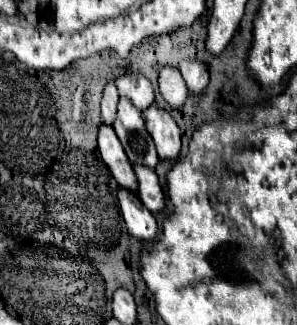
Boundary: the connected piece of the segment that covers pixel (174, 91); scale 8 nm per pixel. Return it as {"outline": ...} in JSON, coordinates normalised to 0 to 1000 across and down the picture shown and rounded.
{"outline":[[[549,203],[535,222],[535,277],[576,332],[609,332],[636,277],[589,203]]]}

